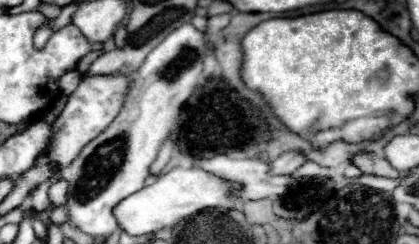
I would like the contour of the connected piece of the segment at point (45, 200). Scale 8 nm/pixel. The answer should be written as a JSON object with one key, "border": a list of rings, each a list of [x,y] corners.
{"border":[[[52,180],[40,184],[38,188],[34,188],[34,190],[30,192],[32,206],[34,206],[38,212],[48,212],[48,210],[52,208],[52,202],[50,202],[50,198],[48,198],[48,186],[50,186],[50,184],[52,184]]]}

